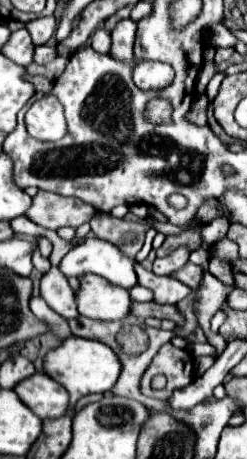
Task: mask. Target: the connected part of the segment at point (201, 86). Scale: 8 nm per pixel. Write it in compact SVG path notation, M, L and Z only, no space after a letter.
M214 62L202 64L202 68L200 68L200 72L198 72L198 78L196 78L196 90L198 90L198 94L206 92L206 84L208 84L208 80L210 80L214 74L216 74L216 64L214 64Z

